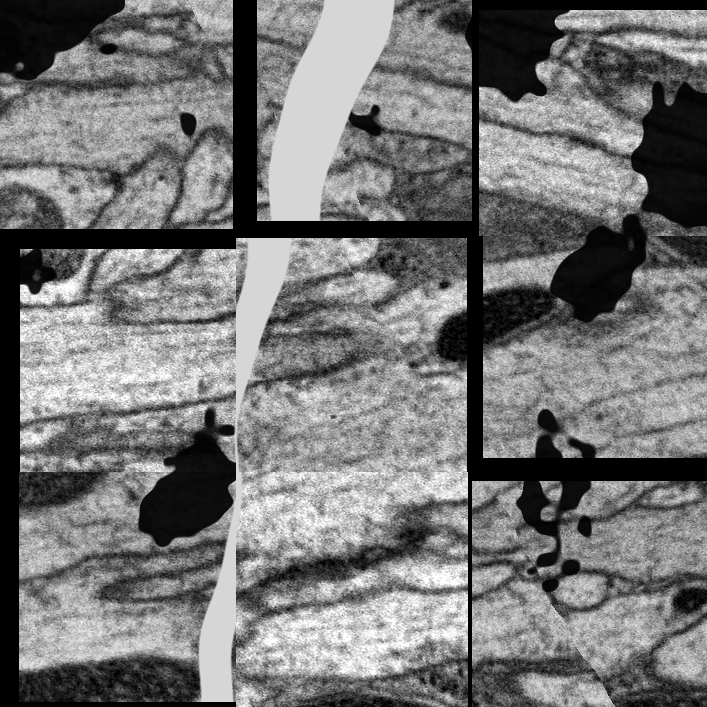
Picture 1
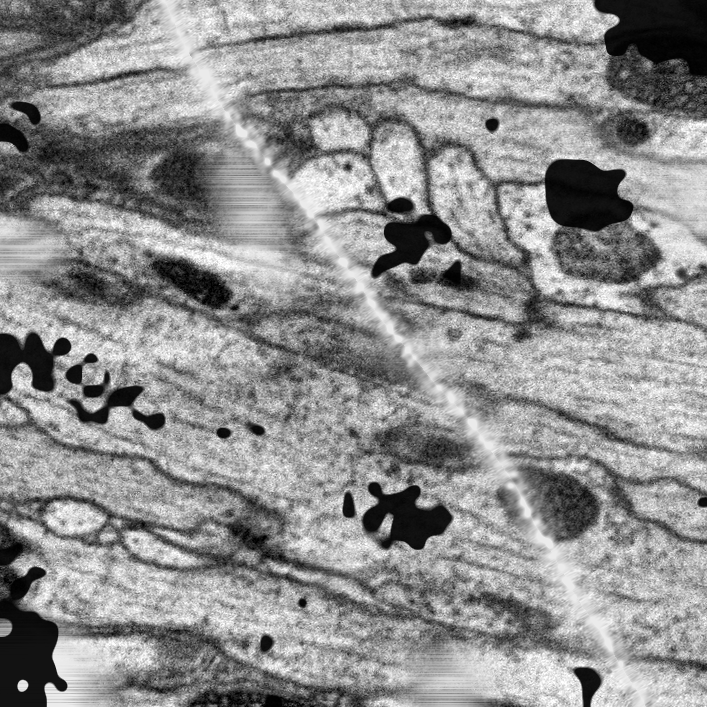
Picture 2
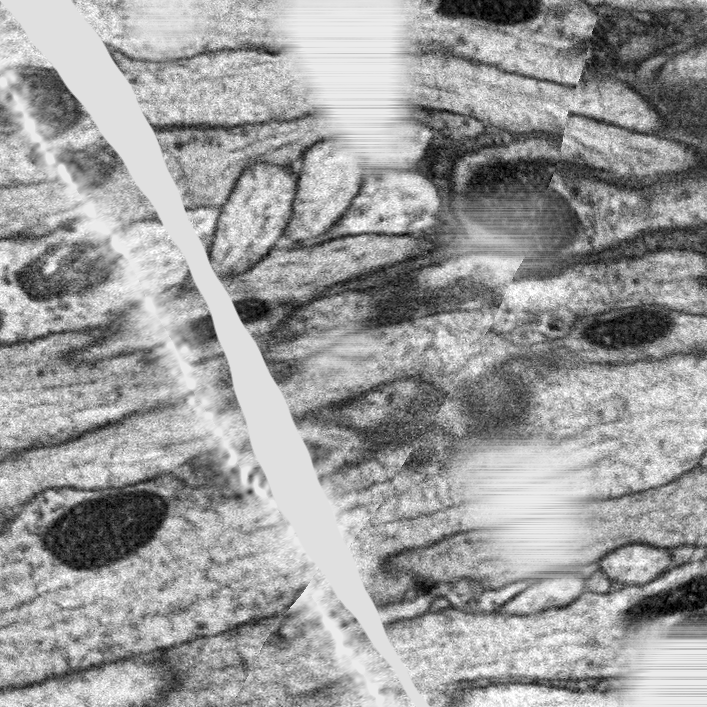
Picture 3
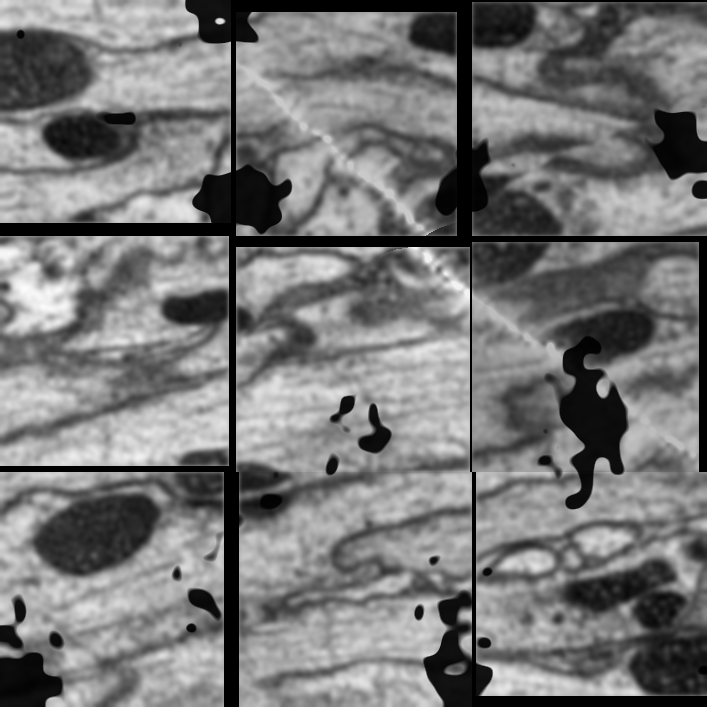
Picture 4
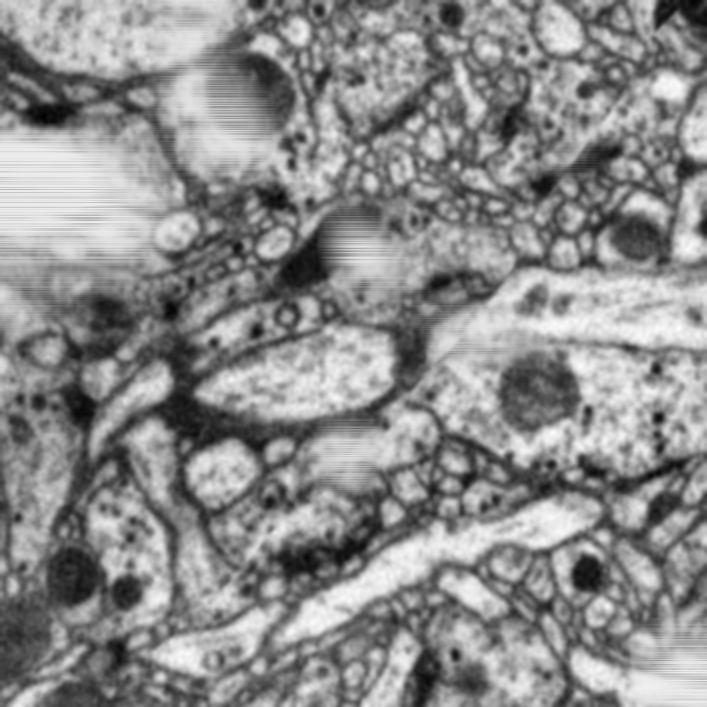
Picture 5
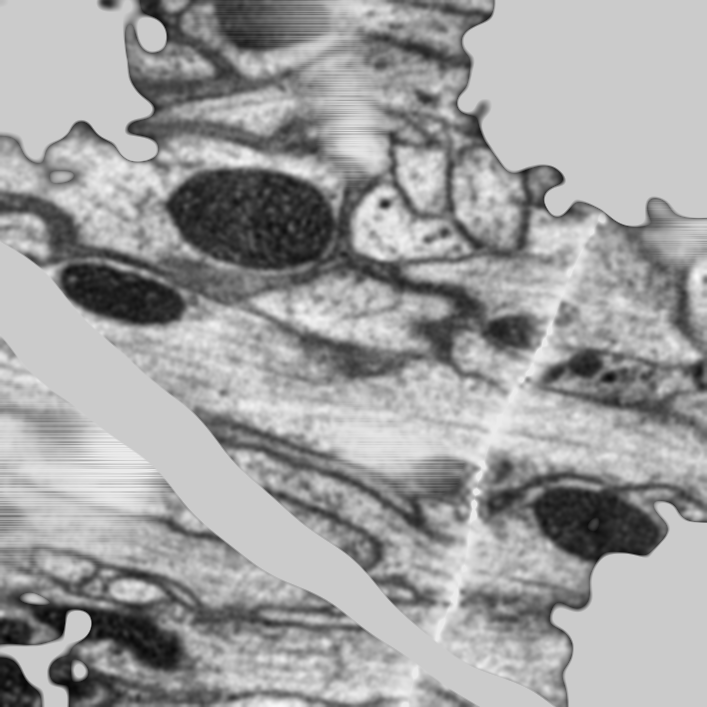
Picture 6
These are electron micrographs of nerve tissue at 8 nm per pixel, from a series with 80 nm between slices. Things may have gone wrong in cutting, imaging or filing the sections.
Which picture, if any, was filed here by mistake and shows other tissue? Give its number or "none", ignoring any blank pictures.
5

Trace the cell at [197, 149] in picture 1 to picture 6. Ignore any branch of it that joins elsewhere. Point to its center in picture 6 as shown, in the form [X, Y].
[423, 171]

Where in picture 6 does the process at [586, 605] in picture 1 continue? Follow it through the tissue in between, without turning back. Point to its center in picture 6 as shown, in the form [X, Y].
[67, 568]

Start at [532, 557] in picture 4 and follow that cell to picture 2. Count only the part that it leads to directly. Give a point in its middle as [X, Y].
[148, 548]

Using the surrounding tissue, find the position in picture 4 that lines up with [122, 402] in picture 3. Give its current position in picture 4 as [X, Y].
[117, 403]

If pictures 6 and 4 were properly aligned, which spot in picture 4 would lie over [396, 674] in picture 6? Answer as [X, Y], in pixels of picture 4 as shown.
[276, 646]

